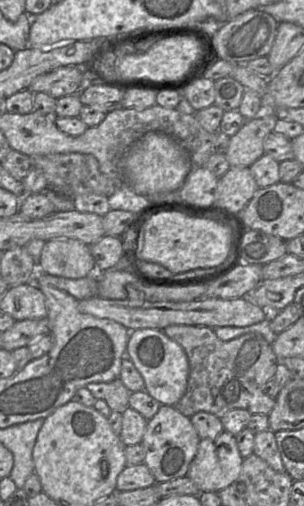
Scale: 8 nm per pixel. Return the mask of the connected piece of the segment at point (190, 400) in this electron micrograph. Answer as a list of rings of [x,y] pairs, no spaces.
[[[170,325],[163,333],[177,342],[185,351],[189,362],[187,389],[181,400],[174,406],[180,413],[191,417],[197,412],[212,413],[222,418],[232,409],[246,409],[251,414],[269,415],[275,405],[275,398],[264,392],[265,384],[274,379],[279,362],[272,345],[258,332],[243,334],[235,339],[223,341],[217,337],[213,328],[207,326]]]

